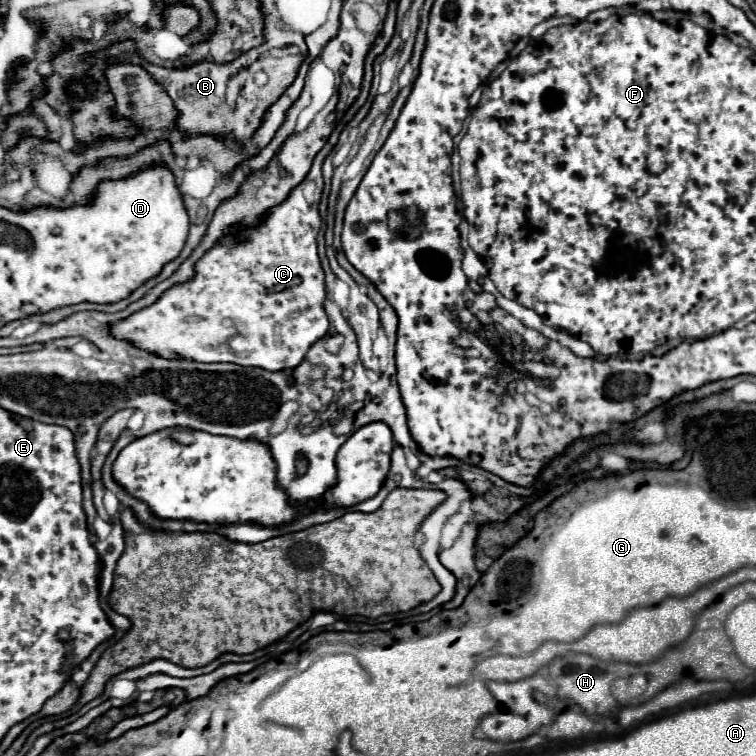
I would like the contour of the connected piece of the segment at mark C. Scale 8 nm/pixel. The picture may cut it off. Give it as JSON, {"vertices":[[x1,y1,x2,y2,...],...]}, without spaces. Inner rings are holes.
{"vertices":[[341,125,333,131,333,135,329,137,327,145,317,153,315,161,313,161,313,167,311,171,307,173,307,177,287,195,287,199,275,207,271,207,267,213,265,213,265,219,259,221,257,225,241,225,239,231,235,235,225,235,223,239,219,239,197,263,195,263,195,275,193,279,185,281,185,283,179,283,179,285,173,285,171,289,167,289,153,305,137,311,137,313,131,313,127,319,121,319,117,323,111,323,109,325,109,331,115,339,121,339,121,341,129,341,133,347,137,349,143,349,147,353,153,353,157,357,163,357,163,359,187,359,187,361,199,361,199,363,219,363,219,361,227,361,227,363,237,363,237,365,249,365,249,367,261,367,265,371,283,371,283,369,295,369,297,365,301,365,301,361,305,359,309,347,323,339,329,331,329,319,327,319,327,313,323,309,323,301,325,301,325,273,323,273,323,267,319,263,319,255,317,255,317,233,319,233,319,227,321,227,321,217,319,217,319,199,321,199,321,191,323,191,323,177,321,177,321,165,327,157,327,153,335,147,337,143,337,137,339,137,339,131,341,131]]}

